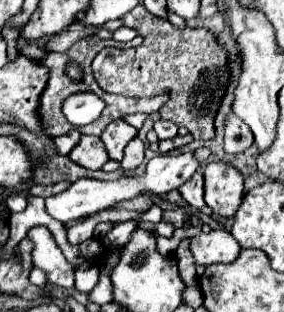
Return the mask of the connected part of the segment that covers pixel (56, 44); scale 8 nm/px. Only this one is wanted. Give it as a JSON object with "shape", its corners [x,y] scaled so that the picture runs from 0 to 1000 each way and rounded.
{"shape":[[[257,71],[257,77],[250,77],[243,90],[229,90],[208,115],[194,115],[194,122],[158,147],[158,160],[165,160],[165,167],[236,160],[257,135],[271,135],[278,122],[313,115],[313,109],[342,109],[349,122],[394,122],[394,103],[370,96],[370,90],[306,90],[306,83],[292,83],[285,71]]]}

